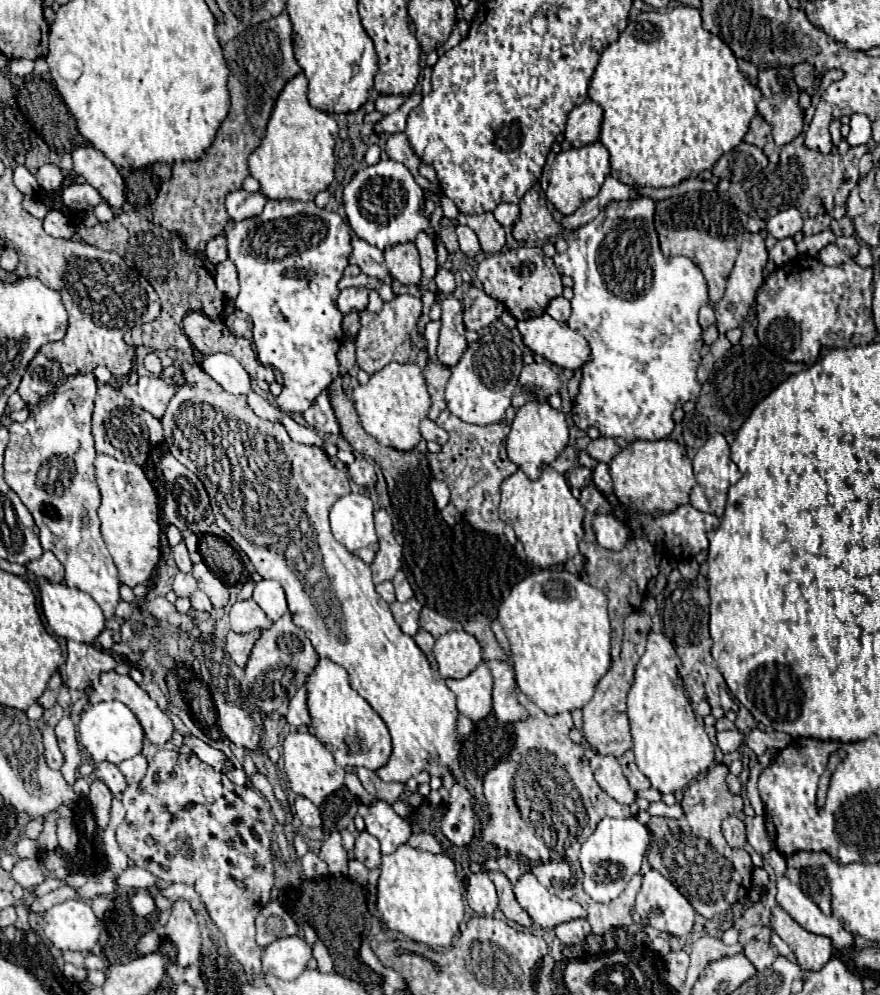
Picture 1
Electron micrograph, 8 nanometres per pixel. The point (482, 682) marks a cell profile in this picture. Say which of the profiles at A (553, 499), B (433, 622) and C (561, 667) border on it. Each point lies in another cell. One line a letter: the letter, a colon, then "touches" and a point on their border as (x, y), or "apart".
A: apart
B: apart
C: apart

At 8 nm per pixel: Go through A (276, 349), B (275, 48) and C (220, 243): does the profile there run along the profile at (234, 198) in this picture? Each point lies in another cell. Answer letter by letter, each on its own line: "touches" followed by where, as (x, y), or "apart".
A: touches (252, 216)
B: touches (225, 203)
C: apart

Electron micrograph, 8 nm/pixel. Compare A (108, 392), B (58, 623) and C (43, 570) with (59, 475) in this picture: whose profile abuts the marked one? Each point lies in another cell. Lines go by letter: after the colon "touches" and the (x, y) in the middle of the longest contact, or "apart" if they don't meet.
A: touches (90, 420)
B: touches (89, 596)
C: touches (59, 562)

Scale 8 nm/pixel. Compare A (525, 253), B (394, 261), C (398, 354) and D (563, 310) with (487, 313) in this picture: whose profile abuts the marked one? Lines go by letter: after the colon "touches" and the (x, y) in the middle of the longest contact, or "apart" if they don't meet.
A: touches (491, 296)
B: apart
C: apart
D: apart

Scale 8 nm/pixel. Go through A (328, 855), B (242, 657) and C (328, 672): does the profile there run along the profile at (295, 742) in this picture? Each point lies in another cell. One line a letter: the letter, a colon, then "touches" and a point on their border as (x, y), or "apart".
A: apart
B: apart
C: touches (327, 748)

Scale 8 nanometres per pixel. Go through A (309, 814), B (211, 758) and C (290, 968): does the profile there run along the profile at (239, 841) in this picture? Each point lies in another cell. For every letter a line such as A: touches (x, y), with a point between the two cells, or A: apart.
A: apart
B: touches (207, 763)
C: touches (260, 960)

